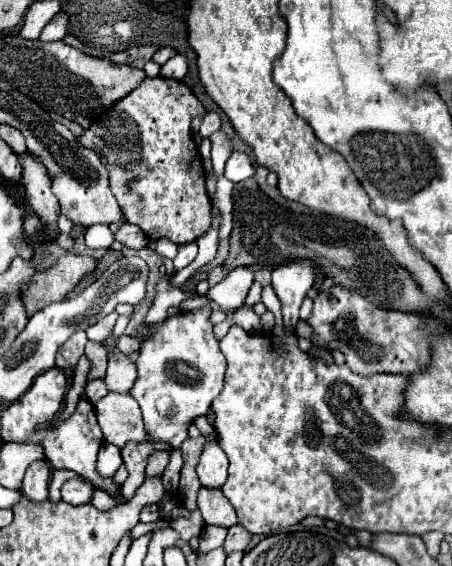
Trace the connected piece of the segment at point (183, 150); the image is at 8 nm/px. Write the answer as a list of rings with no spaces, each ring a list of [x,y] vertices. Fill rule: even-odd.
[[[146,78],[138,88],[134,88],[128,96],[114,102],[98,120],[90,124],[78,138],[84,148],[94,150],[104,162],[110,174],[110,188],[116,196],[120,208],[128,216],[128,222],[138,224],[148,238],[168,238],[174,244],[188,244],[204,236],[212,228],[212,204],[206,192],[206,172],[202,166],[202,158],[198,154],[192,120],[204,116],[206,110],[198,102],[198,98],[190,92],[190,88],[176,80],[164,78]],[[136,180],[134,188],[128,190],[126,182]]]

